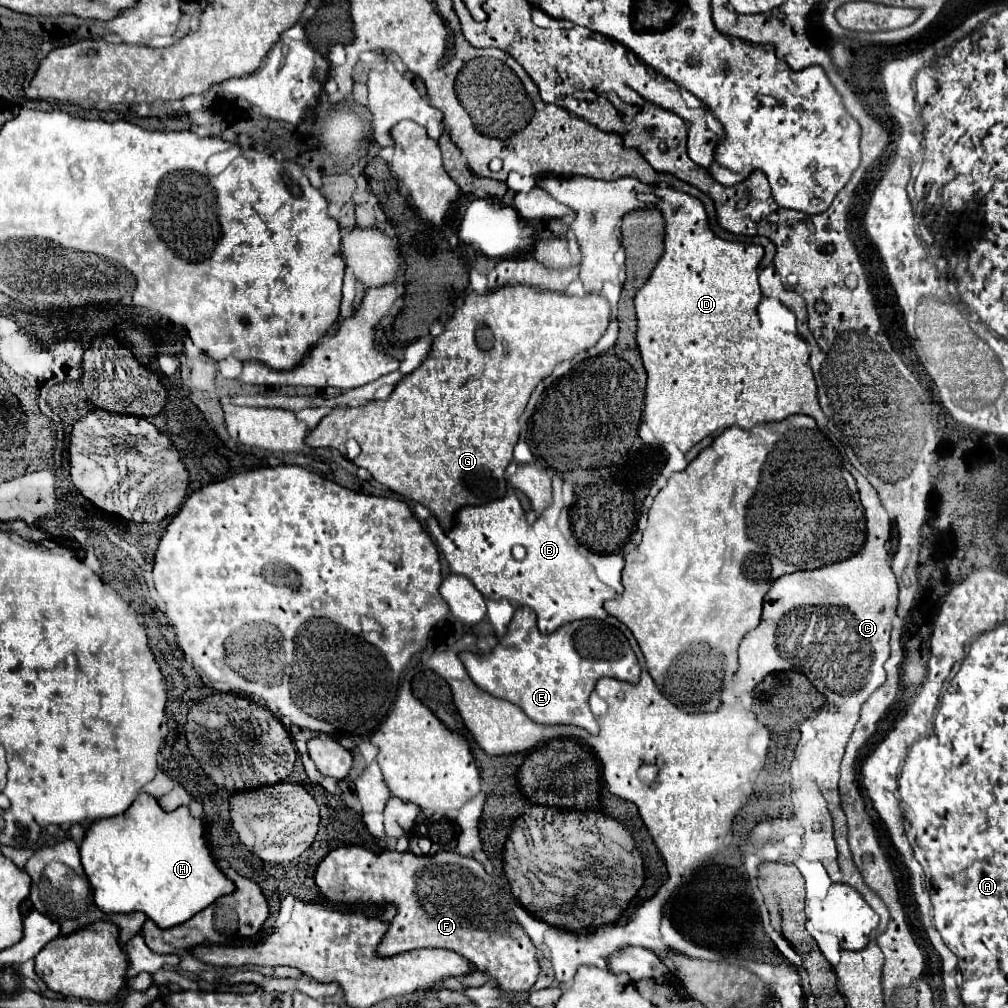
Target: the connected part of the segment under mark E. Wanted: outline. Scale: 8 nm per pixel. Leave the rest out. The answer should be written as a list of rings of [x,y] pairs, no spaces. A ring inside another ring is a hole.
[[[527,606],[515,610],[507,632],[489,652],[459,652],[459,660],[479,688],[517,704],[533,722],[577,724],[591,734],[597,734],[597,722],[587,700],[595,682],[603,676],[639,680],[639,662],[619,628],[599,620],[575,620],[551,634],[541,634],[535,614]]]

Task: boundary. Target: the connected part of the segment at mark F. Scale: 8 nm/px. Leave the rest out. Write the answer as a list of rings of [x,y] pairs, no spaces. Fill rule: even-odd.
[[[341,846],[331,850],[317,866],[315,882],[321,894],[337,904],[395,904],[397,916],[389,924],[383,940],[377,946],[377,954],[381,958],[395,956],[415,948],[447,948],[469,960],[475,970],[489,974],[499,990],[511,992],[527,992],[533,988],[539,976],[539,958],[537,950],[517,922],[509,902],[501,894],[497,882],[485,868],[469,856],[461,856],[453,850],[441,850],[437,854],[417,856],[413,852],[371,852],[363,846]]]

